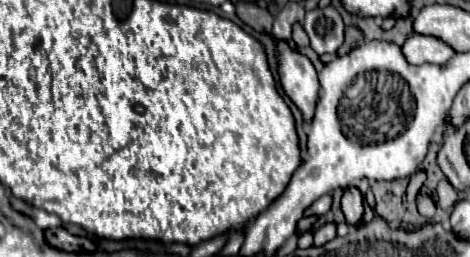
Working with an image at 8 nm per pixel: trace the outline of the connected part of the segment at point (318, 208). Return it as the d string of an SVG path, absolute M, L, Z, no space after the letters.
M323 195L323 197L319 197L307 211L305 211L305 215L323 215L323 213L327 213L329 211L329 207L331 207L331 203L333 203L333 197L331 195Z

